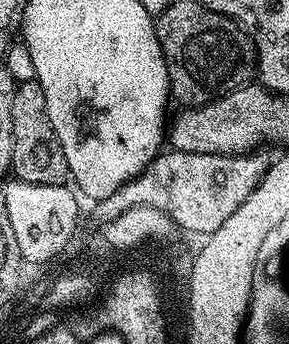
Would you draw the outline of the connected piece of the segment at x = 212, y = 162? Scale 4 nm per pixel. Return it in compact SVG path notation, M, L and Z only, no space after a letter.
M180 150L160 152L148 166L143 169L117 192L113 192L108 198L102 199L102 211L119 211L122 207L131 206L131 203L155 200L157 206L166 207L185 226L191 226L193 231L209 230L213 232L237 212L237 208L245 202L253 192L260 180L265 176L269 165L269 158L260 152L248 152L245 154L190 154Z

